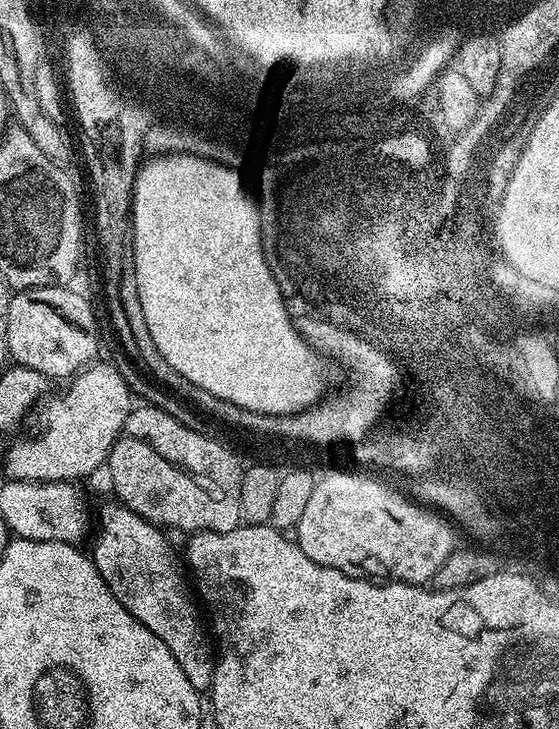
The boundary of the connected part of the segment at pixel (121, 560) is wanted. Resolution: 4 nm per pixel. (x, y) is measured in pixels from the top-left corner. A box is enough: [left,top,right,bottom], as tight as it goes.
[90,503,217,690]

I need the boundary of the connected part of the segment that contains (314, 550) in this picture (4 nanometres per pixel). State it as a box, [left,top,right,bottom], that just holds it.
[295,472,457,586]

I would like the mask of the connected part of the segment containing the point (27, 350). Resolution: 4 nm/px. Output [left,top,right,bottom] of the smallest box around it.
[6,284,97,381]

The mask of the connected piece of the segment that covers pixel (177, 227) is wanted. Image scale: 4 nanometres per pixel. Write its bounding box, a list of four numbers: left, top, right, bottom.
[130,155,325,415]

